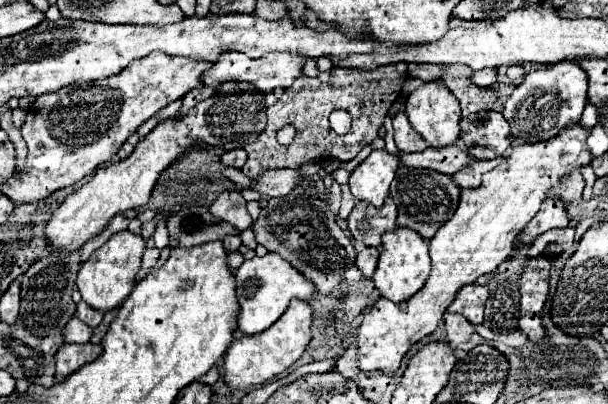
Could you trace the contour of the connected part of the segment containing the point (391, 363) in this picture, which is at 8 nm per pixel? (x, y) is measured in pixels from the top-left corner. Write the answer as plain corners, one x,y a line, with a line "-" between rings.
572,123
560,137
556,135
550,141
514,147
504,163
482,175
482,185
478,189
462,191
456,213
430,241
432,271
424,287
412,295
410,301
400,305
382,297
376,307
364,315
358,333
358,363
362,371
396,371
410,347
434,333
458,289
476,283
480,275
492,273
512,255
516,235
538,213
540,203
548,195
560,199
564,207
582,201
584,177
580,169
592,161
592,153
586,147
588,133
590,131
580,123

